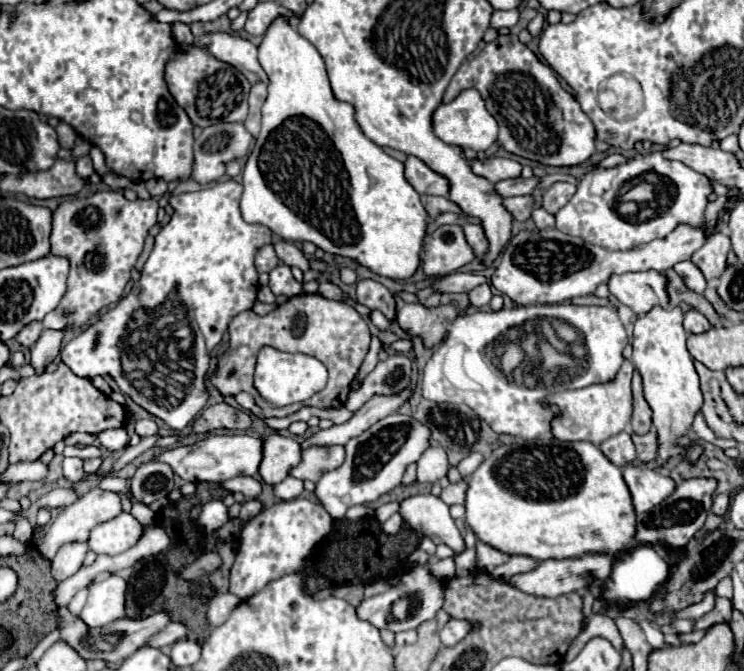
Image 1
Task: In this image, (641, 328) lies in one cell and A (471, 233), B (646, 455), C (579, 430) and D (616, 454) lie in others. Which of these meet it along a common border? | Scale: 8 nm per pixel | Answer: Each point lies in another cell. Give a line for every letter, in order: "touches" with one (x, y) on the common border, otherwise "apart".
A: apart
B: touches (658, 443)
C: touches (633, 364)
D: apart

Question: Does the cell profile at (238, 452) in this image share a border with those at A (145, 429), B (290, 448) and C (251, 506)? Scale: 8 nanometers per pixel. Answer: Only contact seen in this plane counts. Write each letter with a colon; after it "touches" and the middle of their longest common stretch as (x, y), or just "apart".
A: apart
B: touches (262, 456)
C: apart

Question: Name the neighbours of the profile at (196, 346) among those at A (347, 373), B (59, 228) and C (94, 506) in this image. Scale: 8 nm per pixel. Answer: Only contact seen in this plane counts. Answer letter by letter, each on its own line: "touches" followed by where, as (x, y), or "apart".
A: touches (236, 315)
B: touches (103, 310)
C: apart

